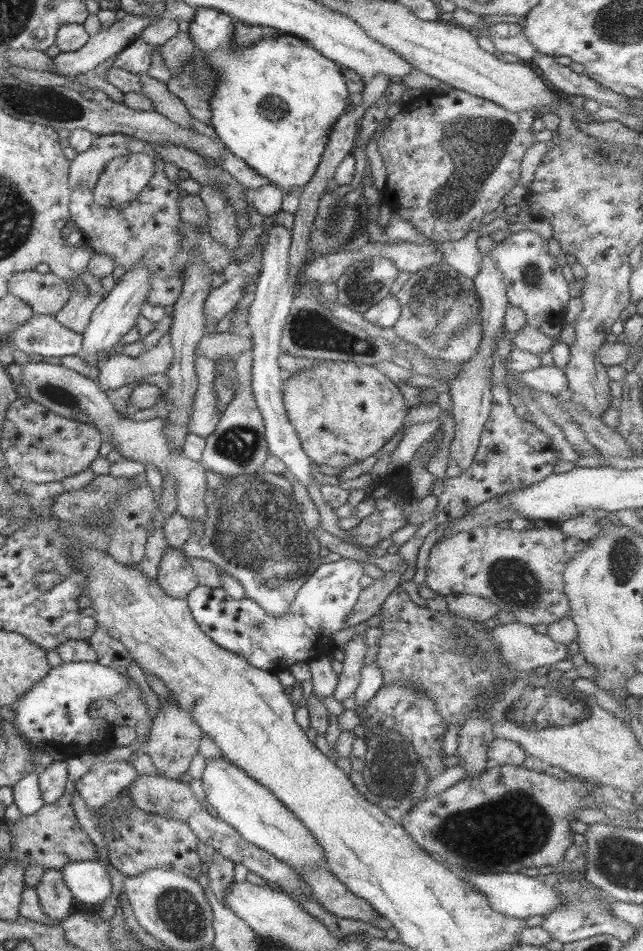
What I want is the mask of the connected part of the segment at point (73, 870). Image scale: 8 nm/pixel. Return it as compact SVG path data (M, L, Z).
M101 861L67 862L58 872L75 902L95 905L111 894L109 870Z

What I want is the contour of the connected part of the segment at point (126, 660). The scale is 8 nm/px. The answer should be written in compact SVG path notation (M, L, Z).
M96 628L93 634L87 639L87 644L95 651L96 661L119 672L124 678L126 666L133 661L126 648L115 638L107 634L105 628Z

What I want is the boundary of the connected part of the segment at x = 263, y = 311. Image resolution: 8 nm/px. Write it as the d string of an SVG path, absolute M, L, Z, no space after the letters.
M283 225L273 226L271 230L267 230L267 242L261 252L261 270L259 270L255 293L253 293L255 297L251 299L249 311L247 311L245 333L252 339L251 393L264 423L263 435L268 454L277 457L285 465L287 473L307 488L314 482L309 469L311 462L301 449L298 437L287 421L282 402L282 382L289 373L281 370L277 364L277 355L281 351L281 346L279 346L281 333L289 306L294 299L293 294L295 294L293 281L287 275L290 238L291 230Z

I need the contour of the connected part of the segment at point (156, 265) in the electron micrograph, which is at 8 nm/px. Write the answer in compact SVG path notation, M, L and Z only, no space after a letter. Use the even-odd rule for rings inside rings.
M107 133L104 135L96 135L91 141L91 145L87 150L77 153L71 160L68 168L68 186L70 190L70 204L68 205L68 214L74 222L74 226L85 235L87 240L86 246L94 253L107 253L111 256L111 261L115 266L121 266L125 271L131 271L133 267L143 265L145 263L145 271L149 273L146 284L149 286L147 298L145 302L149 306L169 306L173 304L179 296L182 282L177 277L177 269L175 269L175 254L179 250L179 224L181 220L178 213L178 198L180 195L179 188L171 183L163 171L163 160L159 155L153 152L153 147L145 141L140 141L133 136L127 136L121 133ZM129 153L147 153L151 157L154 164L154 172L149 178L149 182L141 189L133 201L129 202L127 208L104 208L98 206L92 198L92 190L103 170L104 164L107 164L111 158L129 154Z

